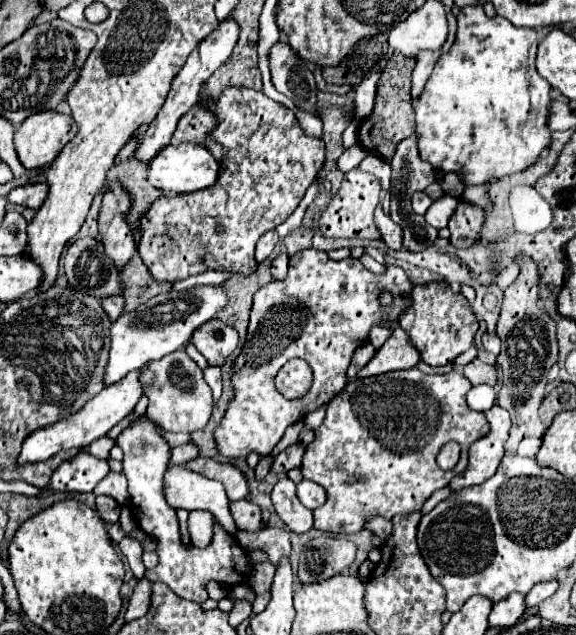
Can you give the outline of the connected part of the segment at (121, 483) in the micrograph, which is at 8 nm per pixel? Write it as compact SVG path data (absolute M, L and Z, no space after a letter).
M109 471L103 481L93 489L95 495L109 495L115 497L119 505L129 505L129 493L127 493L127 479L123 473Z

